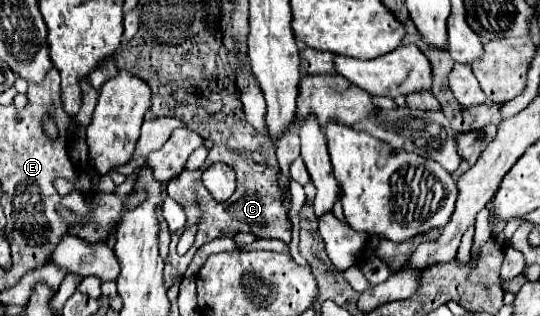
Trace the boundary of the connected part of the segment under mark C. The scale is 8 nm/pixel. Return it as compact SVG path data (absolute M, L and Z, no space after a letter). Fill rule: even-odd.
M215 145L215 147L209 151L209 157L207 157L207 161L203 163L203 167L199 167L199 169L195 169L195 171L185 169L185 171L179 173L175 179L171 179L171 181L167 183L167 193L169 193L171 199L175 199L177 203L183 205L183 209L185 209L185 213L187 213L187 225L185 225L185 227L197 223L199 217L203 217L203 223L201 223L201 227L199 227L199 231L197 231L197 235L195 235L195 243L191 245L191 249L189 249L185 255L179 255L179 253L177 253L177 243L179 237L181 237L181 233L183 233L183 229L171 235L169 261L167 261L167 265L165 265L165 283L167 283L167 287L171 287L175 275L183 275L183 273L185 273L185 269L187 269L187 265L191 263L195 251L197 251L201 245L205 245L205 243L209 243L209 241L213 241L213 239L217 239L217 237L223 237L223 235L233 237L233 235L237 235L239 231L249 231L249 233L255 233L257 237L275 237L275 239L281 239L281 241L289 243L289 241L291 241L291 221L289 221L285 209L281 207L281 193L279 193L279 187L277 187L277 181L275 181L275 179L287 179L287 177L285 177L283 173L277 173L277 171L269 169L269 167L257 165L257 163L253 163L251 159L241 157L239 153L233 153L233 151L227 149L225 145ZM217 161L221 161L221 163L225 163L225 165L229 165L229 167L239 167L237 189L235 189L235 193L229 197L229 201L225 201L225 203L215 201L215 199L209 195L209 191L203 187L203 183L201 183L201 173L207 169L207 165L217 163Z

